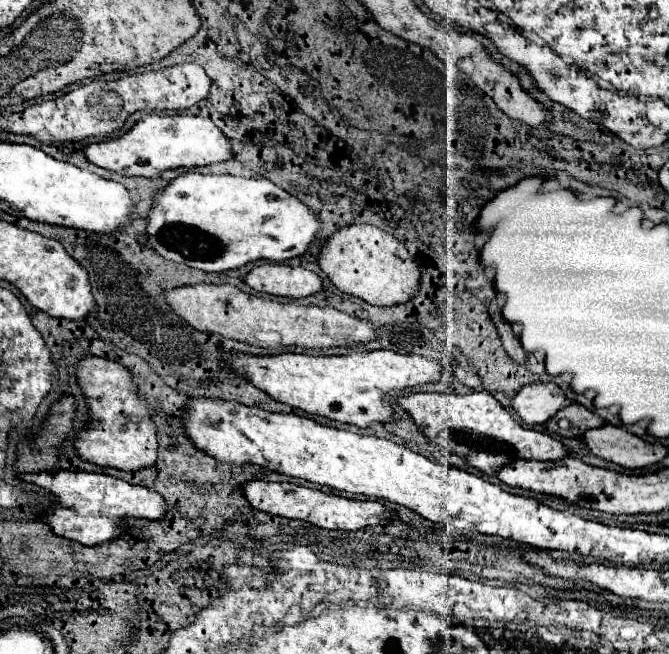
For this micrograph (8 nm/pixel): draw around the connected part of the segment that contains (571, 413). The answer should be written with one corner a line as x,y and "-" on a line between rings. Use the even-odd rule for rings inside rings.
570,404
562,410
558,410
552,420
548,420
544,424
544,428
550,432
550,422
552,422
552,432
558,436
570,436
570,438
580,438
586,430
602,426
604,420
590,412
588,408
584,408
582,404

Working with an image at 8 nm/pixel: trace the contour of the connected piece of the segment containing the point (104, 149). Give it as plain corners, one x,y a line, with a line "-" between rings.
142,116
126,134
104,142
88,144
84,150
88,162
122,176
158,176
170,168
192,168
232,158
230,140
210,118
200,116

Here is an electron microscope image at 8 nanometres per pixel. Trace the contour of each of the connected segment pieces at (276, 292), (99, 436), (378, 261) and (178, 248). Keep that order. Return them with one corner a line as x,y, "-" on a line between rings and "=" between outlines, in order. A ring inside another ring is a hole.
286,264
254,266
246,274
244,282
256,292
286,298
302,298
322,290
322,280
314,272
306,268
292,268
=
82,356
76,368
76,378
90,414
90,426
74,438
76,454
90,464
118,470
140,470
156,464
156,430
146,402
136,394
130,372
122,364
98,356
=
370,224
338,228
322,244
318,266
340,292
358,296
372,306
402,304
416,294
420,284
420,270
408,250
392,234
=
186,172
168,182
166,188
154,194
154,204
148,214
148,244
164,258
186,264
204,272
224,272
240,268
256,260
282,262
300,256
308,250
320,222
312,218
308,206
288,196
286,190
274,186
264,178
236,178
236,176
210,176

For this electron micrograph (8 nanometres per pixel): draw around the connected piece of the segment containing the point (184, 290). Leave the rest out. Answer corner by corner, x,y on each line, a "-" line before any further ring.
192,284
166,290
164,294
172,312
184,318
200,332
220,334
238,342
248,342
264,348
298,346
298,348
334,348
354,342
368,342
376,338
374,324
352,318
334,308
302,306
294,302
274,302
250,296
232,284

